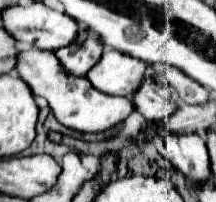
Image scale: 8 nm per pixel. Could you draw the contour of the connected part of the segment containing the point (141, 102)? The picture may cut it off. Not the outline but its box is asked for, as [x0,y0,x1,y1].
[133,80,177,120]

